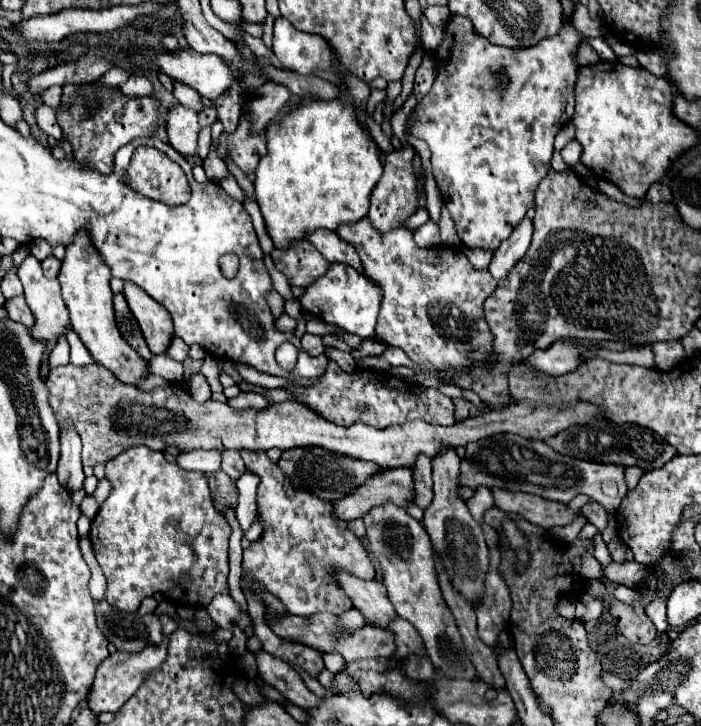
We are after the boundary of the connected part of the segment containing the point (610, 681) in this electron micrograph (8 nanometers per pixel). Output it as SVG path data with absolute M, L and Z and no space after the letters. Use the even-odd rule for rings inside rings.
M604 673L604 675L602 675L602 679L604 679L604 683L606 683L612 691L616 691L616 693L622 693L622 691L630 689L630 683L628 683L628 681L624 681L624 679L620 679L620 677L616 677L616 675Z

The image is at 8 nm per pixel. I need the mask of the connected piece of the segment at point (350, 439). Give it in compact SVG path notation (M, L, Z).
M92 363L86 367L76 367L76 365L64 365L50 369L50 375L46 379L48 391L50 391L50 405L54 409L54 415L58 423L66 423L68 417L72 425L76 427L78 435L82 437L82 463L84 465L96 465L96 463L106 463L112 457L120 455L128 447L136 445L146 445L154 451L162 451L168 445L178 447L180 451L192 451L192 449L250 449L250 451L268 451L272 447L284 451L284 449L294 449L294 447L324 447L328 451L348 455L354 459L362 461L372 461L380 469L394 469L394 467L412 467L416 461L418 453L426 453L432 457L440 445L466 445L468 441L476 441L476 417L468 417L460 423L454 423L450 427L434 427L428 425L426 421L412 421L404 425L392 425L386 429L374 429L368 425L350 425L342 427L336 423L330 423L322 417L318 417L312 409L298 401L284 401L284 403L272 403L266 409L232 409L228 403L218 403L218 401L206 401L198 403L192 399L192 395L182 387L182 385L162 385L150 393L136 389L134 385L124 385L108 373L100 363Z

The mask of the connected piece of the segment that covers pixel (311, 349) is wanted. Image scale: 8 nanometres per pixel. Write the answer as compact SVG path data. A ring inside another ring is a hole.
M304 335L302 339L300 339L300 343L302 343L302 349L308 353L308 355L320 355L320 353L324 353L324 345L322 345L322 341L320 341L320 337L318 335Z

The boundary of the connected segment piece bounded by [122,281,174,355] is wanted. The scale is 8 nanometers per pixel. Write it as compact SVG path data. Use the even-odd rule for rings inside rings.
M130 281L124 283L122 293L144 333L144 339L146 339L150 351L154 355L164 353L174 335L172 317L168 317L168 311L162 305L156 305L156 301L152 301L152 297L148 297L138 285L132 285Z

